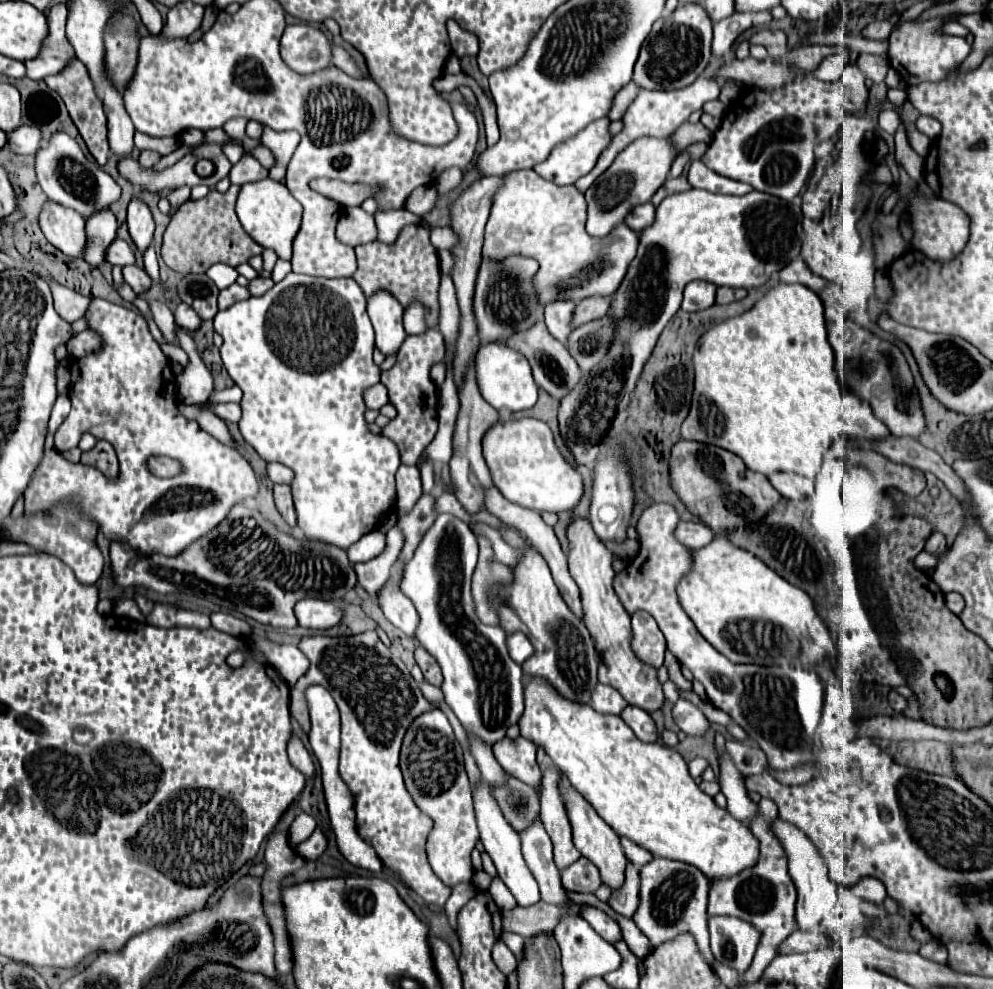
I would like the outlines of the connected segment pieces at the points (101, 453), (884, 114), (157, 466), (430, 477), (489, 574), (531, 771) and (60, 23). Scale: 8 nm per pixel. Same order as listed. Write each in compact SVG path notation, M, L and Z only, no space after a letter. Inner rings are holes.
M100 440L92 450L84 452L82 454L82 464L96 466L108 478L116 478L118 476L118 458L116 458L114 448L106 440Z
M882 110L880 116L878 116L878 126L884 132L888 132L888 134L894 136L896 130L898 130L898 126L900 126L900 118L898 118L898 114L894 110Z
M166 456L148 458L146 464L154 476L176 476L182 472L182 464L176 462L174 458L166 458Z
M424 459L420 468L423 493L429 493L434 482L433 463L429 459Z
M478 538L480 544L480 560L472 574L472 600L476 614L486 614L488 624L498 624L498 614L490 602L490 586L492 584L508 584L512 578L512 570L498 562L492 562L492 548L486 538Z
M502 738L492 746L492 752L508 774L530 786L540 786L542 770L536 764L536 744L532 740Z
M54 4L48 12L48 34L42 42L42 48L36 58L24 62L26 66L26 78L42 80L50 74L58 74L72 58L74 48L66 40L64 24L66 24L66 4Z

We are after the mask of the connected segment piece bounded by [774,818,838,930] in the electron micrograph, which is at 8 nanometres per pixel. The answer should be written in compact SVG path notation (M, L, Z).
M780 818L774 820L774 832L778 834L786 854L788 854L788 868L790 876L798 890L798 902L796 902L796 930L812 930L820 924L826 906L836 898L836 884L826 878L826 866L822 858L818 858L818 852L814 850L814 844L802 834L796 826L790 826L788 822L782 822Z

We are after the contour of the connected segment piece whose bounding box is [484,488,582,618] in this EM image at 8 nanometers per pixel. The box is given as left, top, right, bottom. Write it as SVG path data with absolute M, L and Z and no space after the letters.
M486 488L486 490L484 490L484 494L486 494L486 498L484 498L486 510L488 510L490 514L494 514L496 518L500 518L504 524L514 526L516 530L520 530L520 532L526 536L526 540L530 540L530 544L534 544L534 546L536 546L536 550L544 556L546 564L550 566L552 578L554 578L554 582L556 582L556 586L558 586L558 590L560 590L560 596L564 598L564 602L568 604L568 608L570 608L570 610L572 610L578 618L582 618L580 590L578 590L576 582L572 580L572 576L570 576L570 572L568 572L566 554L560 550L560 544L558 544L558 538L554 536L554 530L552 530L548 524L544 524L544 520L540 518L540 514L538 514L536 510L532 510L532 508L524 508L524 506L518 506L518 504L514 504L514 502L510 502L510 500L506 500L506 498L504 498L504 496L496 490L496 488Z

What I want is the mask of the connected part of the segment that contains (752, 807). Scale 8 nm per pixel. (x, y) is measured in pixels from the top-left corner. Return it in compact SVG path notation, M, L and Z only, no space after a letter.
M724 754L722 760L720 760L720 778L718 778L718 782L722 786L722 794L728 800L726 810L736 820L748 820L756 814L758 804L754 804L748 798L748 790L744 786L744 776L736 770L736 766L732 764L728 754Z

